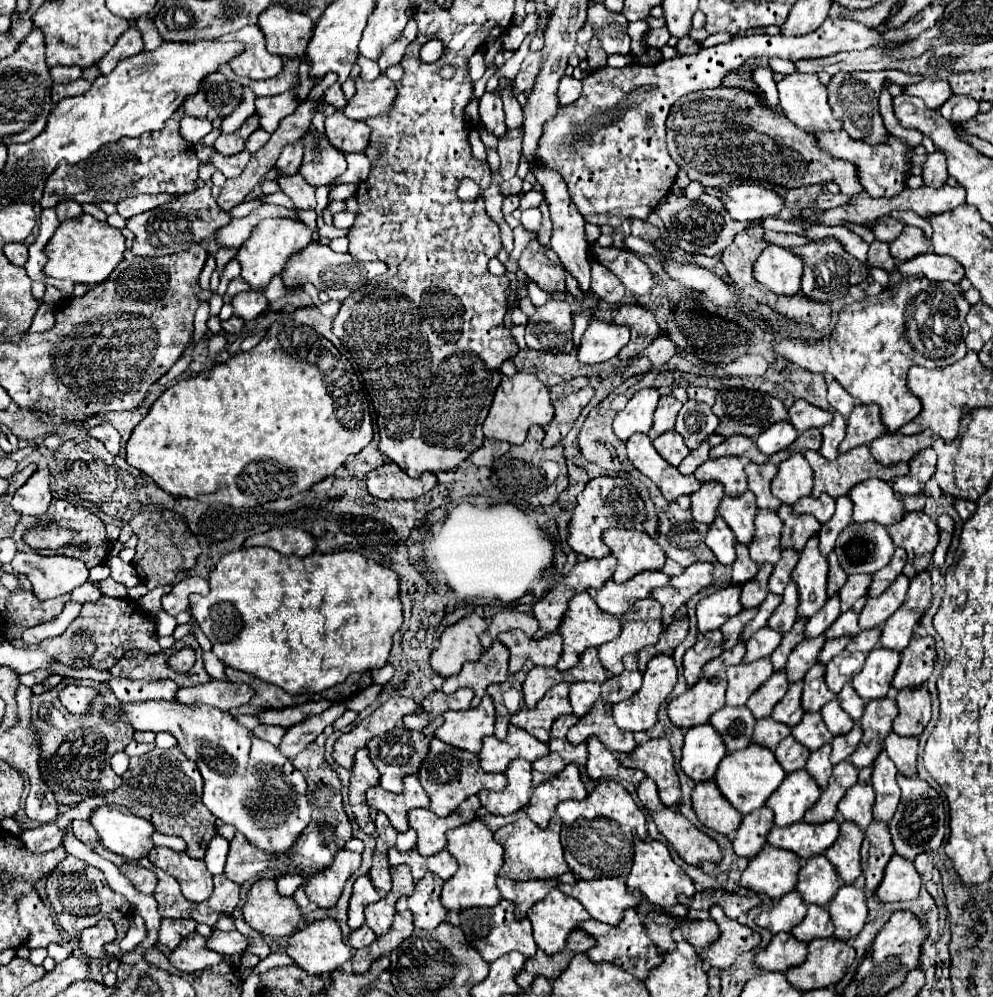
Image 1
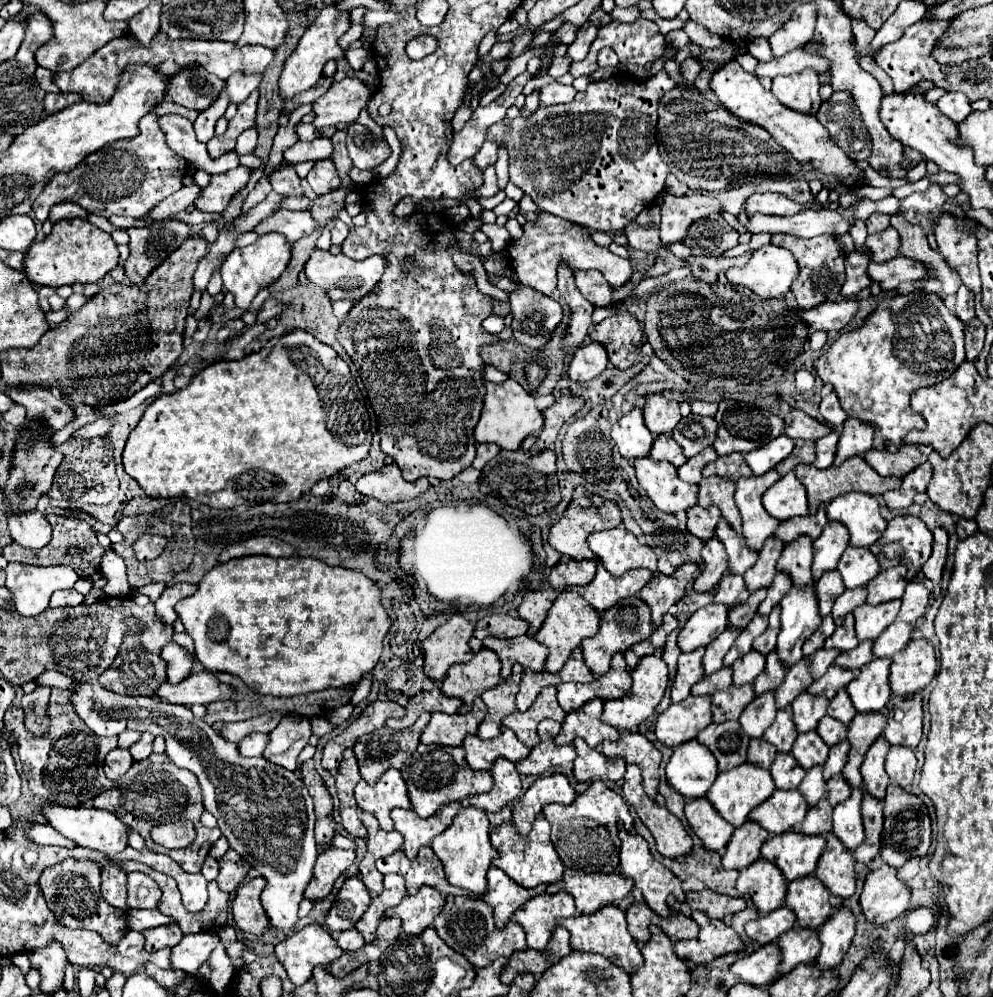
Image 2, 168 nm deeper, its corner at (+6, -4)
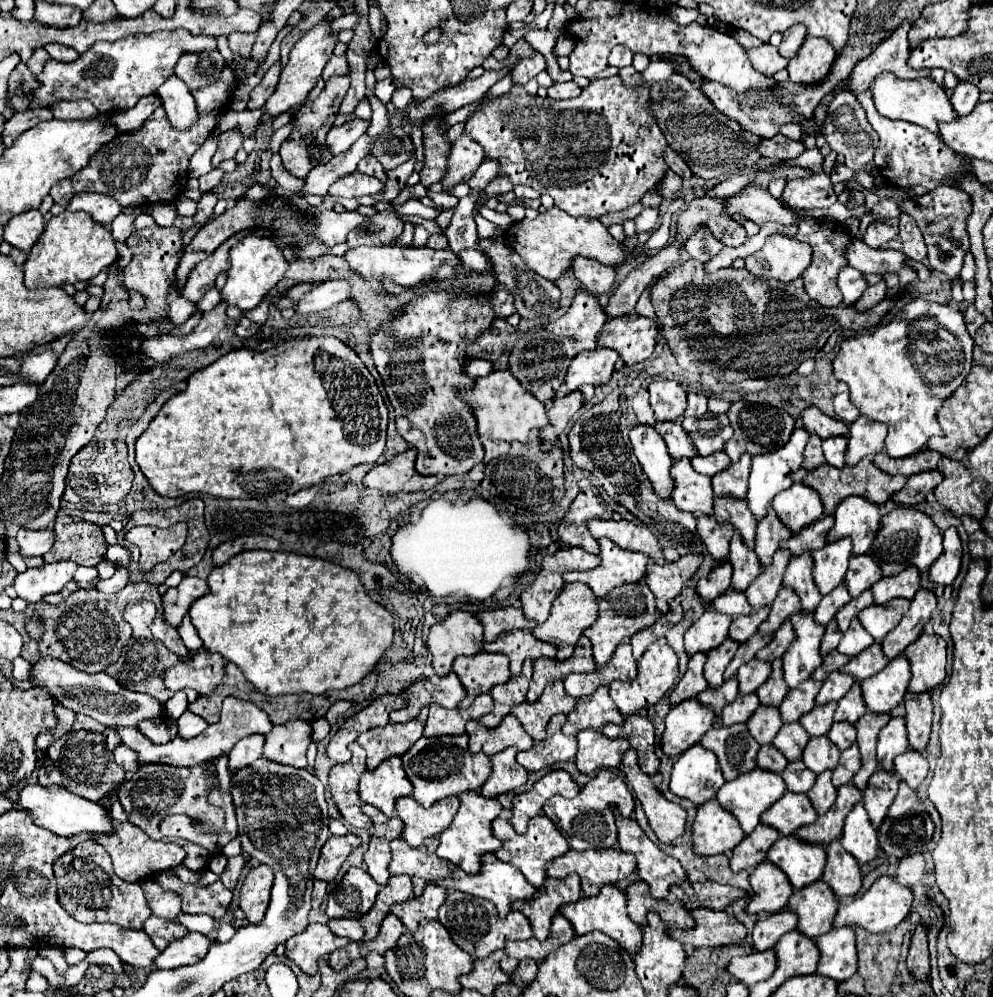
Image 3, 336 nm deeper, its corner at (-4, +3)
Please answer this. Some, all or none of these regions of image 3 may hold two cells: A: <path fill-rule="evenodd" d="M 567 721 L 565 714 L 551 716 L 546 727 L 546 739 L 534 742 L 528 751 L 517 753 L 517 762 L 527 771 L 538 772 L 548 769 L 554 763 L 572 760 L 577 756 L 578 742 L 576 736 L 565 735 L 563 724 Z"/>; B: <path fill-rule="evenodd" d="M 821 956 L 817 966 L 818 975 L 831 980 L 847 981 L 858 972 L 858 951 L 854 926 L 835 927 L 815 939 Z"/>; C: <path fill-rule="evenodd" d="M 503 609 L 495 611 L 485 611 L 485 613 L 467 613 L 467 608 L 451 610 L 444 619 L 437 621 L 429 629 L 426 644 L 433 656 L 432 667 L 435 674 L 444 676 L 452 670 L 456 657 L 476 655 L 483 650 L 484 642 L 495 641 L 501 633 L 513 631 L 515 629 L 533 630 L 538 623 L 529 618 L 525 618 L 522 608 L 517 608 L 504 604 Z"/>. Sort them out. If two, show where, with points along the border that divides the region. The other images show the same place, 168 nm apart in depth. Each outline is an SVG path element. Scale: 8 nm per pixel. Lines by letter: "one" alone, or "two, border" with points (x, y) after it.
A: one
B: one
C: two, border (476, 613), (475, 615), (483, 628), (484, 641)

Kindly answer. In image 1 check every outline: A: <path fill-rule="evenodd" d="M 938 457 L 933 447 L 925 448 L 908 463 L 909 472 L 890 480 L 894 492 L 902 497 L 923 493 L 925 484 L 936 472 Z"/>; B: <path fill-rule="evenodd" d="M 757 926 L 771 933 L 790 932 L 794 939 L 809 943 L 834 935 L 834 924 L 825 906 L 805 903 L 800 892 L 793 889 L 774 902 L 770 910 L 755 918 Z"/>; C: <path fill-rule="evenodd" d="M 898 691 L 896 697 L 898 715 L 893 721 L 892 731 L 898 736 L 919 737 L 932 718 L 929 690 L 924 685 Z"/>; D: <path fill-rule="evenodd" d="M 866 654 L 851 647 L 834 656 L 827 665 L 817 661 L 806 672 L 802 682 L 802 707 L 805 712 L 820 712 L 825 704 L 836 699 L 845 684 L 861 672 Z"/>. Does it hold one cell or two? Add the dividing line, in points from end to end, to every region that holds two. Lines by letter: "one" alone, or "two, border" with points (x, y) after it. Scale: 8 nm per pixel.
A: one
B: two, border (808, 905), (804, 917), (789, 931)
C: one
D: two, border (826, 665), (824, 681), (836, 694)

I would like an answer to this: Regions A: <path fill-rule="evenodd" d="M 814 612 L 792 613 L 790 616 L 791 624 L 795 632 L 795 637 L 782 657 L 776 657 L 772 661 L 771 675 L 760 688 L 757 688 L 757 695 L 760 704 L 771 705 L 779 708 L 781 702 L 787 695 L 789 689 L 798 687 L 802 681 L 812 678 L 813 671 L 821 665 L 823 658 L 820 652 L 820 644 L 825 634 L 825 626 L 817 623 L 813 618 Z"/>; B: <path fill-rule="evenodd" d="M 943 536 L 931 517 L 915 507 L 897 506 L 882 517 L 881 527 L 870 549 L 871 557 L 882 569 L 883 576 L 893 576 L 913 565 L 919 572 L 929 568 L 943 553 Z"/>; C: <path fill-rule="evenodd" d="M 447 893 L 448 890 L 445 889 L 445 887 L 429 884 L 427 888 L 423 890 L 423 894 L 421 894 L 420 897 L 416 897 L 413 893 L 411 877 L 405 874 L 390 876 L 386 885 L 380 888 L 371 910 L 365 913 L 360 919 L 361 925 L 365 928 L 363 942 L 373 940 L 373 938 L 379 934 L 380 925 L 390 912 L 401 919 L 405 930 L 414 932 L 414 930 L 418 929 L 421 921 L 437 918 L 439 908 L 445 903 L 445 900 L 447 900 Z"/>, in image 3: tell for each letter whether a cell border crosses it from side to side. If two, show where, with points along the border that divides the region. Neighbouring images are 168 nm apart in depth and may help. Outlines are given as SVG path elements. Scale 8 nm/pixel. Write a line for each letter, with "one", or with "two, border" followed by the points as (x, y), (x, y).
A: two, border (782, 657), (782, 677), (789, 688)
B: one
C: two, border (413, 896), (401, 902), (395, 902), (389, 908), (390, 911)

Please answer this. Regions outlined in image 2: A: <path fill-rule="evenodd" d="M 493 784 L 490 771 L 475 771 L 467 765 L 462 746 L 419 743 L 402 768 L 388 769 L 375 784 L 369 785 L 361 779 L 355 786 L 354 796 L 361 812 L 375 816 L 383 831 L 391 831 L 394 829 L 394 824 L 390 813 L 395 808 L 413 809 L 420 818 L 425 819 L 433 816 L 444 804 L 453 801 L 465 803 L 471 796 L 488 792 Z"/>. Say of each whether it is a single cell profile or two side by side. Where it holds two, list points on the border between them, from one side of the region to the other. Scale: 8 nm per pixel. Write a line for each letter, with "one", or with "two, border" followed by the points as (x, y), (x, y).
A: two, border (400, 769), (400, 776), (406, 786), (411, 808)

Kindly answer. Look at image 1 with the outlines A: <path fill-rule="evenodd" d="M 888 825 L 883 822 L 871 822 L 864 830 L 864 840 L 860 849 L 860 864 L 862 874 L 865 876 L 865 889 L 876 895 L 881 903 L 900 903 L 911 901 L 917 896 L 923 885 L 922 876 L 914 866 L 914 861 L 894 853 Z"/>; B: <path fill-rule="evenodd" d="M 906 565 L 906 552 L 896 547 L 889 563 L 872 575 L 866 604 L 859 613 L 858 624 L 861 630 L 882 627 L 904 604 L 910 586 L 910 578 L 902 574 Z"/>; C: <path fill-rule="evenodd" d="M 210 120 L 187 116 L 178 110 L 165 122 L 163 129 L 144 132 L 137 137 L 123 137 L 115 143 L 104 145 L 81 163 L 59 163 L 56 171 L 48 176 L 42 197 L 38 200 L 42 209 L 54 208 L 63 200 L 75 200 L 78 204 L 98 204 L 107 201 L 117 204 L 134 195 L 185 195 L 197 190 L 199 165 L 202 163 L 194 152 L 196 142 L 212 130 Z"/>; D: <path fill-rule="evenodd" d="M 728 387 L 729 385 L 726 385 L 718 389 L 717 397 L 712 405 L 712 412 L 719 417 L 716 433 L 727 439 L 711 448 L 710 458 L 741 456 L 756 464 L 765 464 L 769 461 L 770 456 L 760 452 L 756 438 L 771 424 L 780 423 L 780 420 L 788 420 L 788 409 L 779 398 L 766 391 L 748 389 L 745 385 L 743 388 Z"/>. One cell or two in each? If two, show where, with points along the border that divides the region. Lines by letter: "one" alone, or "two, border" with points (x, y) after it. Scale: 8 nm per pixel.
A: two, border (893, 852), (885, 865), (884, 873), (877, 885), (875, 894)
B: two, border (902, 574), (878, 595), (867, 597)
C: two, border (185, 115), (179, 121), (179, 133), (190, 143), (194, 144)
D: two, border (727, 438), (731, 434), (744, 434), (755, 441)

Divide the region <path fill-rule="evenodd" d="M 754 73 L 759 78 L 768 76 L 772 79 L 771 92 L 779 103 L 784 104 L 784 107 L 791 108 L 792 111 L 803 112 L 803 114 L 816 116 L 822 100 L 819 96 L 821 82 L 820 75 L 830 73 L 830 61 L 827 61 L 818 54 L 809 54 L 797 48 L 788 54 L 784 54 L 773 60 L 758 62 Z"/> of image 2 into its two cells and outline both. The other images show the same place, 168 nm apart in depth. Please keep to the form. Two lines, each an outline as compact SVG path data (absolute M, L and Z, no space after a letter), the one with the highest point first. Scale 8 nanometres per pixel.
M797 48L779 58L774 57L773 60L758 62L754 73L759 78L768 76L773 79L777 75L794 74L806 71L806 69L815 70L820 75L828 74L830 73L830 61L818 54L809 54Z
M806 69L806 71L795 72L788 75L777 75L772 79L771 92L779 103L784 104L784 107L791 108L792 111L803 112L803 114L816 116L822 100L819 96L819 90L821 88L820 74L812 69Z

